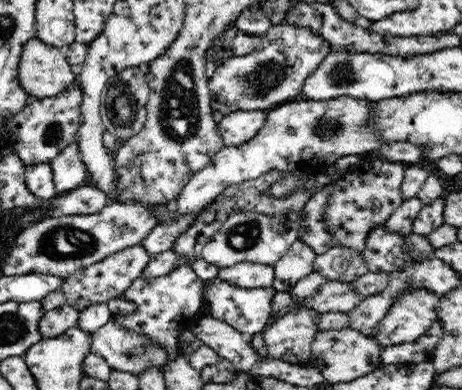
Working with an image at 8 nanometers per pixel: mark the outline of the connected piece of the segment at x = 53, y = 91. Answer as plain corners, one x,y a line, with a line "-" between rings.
37,36
24,44
18,72
24,90
37,99
56,96
77,82
64,48
42,42

